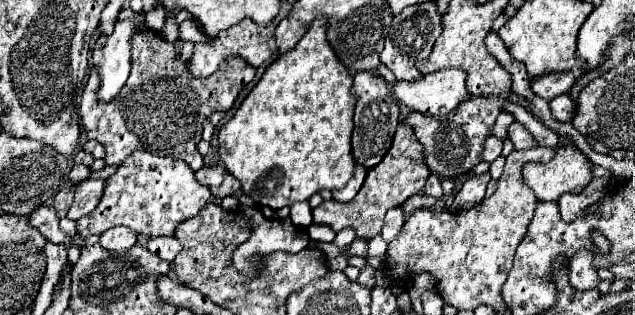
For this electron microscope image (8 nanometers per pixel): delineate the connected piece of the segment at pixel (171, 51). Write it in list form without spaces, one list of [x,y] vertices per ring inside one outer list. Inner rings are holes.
[[[138,32],[132,40],[132,72],[118,98],[110,104],[98,104],[94,102],[94,84],[92,88],[84,88],[80,124],[88,138],[98,140],[106,148],[104,162],[108,166],[120,166],[126,156],[138,148],[158,156],[184,160],[194,172],[204,166],[200,152],[196,150],[202,134],[202,120],[208,118],[212,110],[230,110],[240,90],[252,82],[256,68],[242,58],[232,58],[212,76],[194,80],[184,72],[184,64],[192,56],[192,48],[194,46],[184,40],[170,44],[158,32]]]

